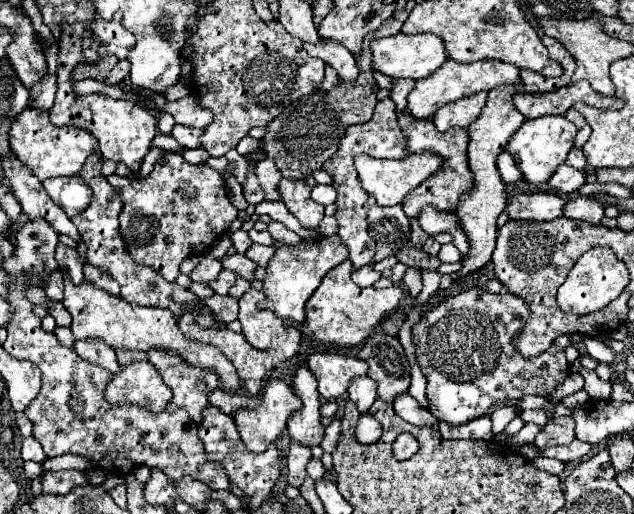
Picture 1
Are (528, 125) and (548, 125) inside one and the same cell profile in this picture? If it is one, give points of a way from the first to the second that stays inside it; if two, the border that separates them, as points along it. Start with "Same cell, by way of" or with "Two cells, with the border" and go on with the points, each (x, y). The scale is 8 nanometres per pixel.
Same cell, by way of (538, 128)

